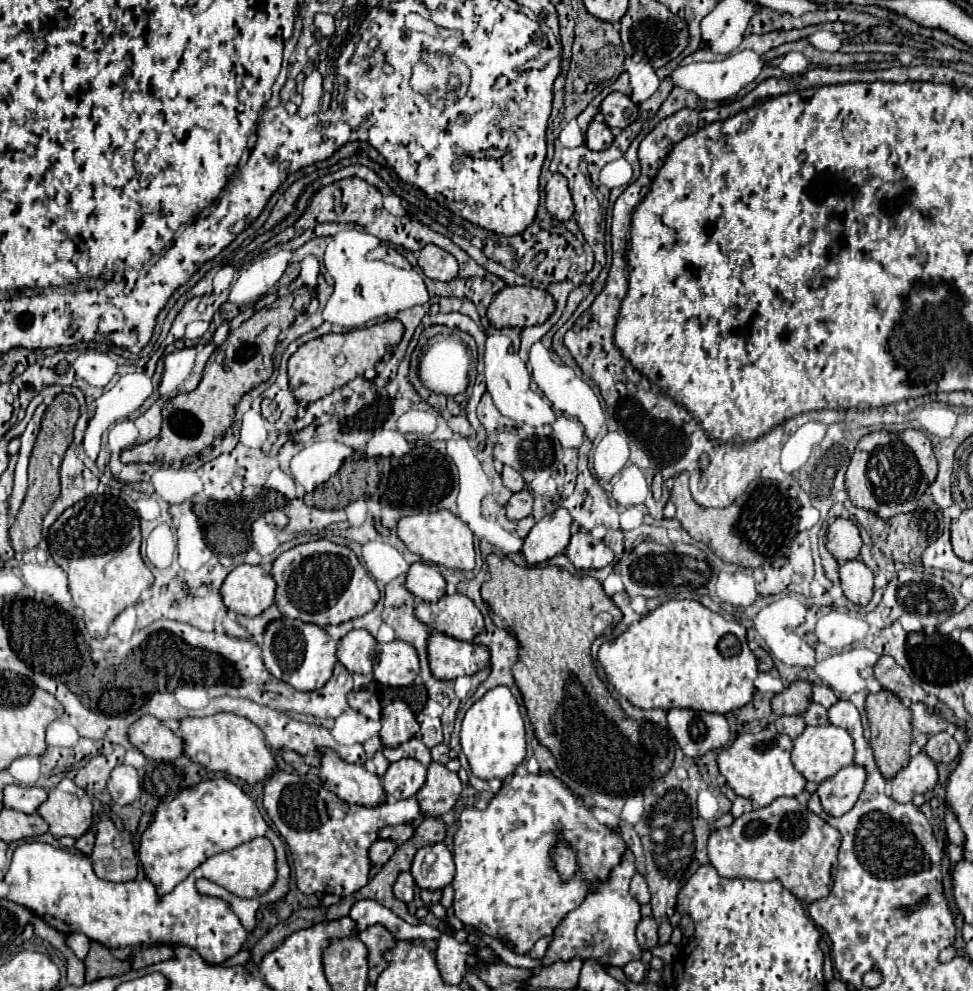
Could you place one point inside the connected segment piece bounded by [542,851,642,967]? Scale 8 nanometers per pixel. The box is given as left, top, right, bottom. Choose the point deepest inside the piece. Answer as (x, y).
(602, 928)

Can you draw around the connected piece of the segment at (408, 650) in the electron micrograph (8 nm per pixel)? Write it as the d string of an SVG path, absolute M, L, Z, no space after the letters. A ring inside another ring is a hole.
M390 641L382 643L378 649L378 659L374 665L374 679L386 687L408 687L414 683L420 665L418 653L410 643Z

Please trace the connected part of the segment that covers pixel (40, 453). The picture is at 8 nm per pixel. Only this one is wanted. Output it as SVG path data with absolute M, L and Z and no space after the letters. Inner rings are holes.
M60 393L54 397L54 401L48 405L44 417L42 417L42 427L38 433L38 439L34 443L34 451L30 455L30 465L28 465L28 477L30 477L30 485L26 491L26 499L18 511L18 515L14 517L8 533L10 533L10 543L14 547L16 553L22 553L26 549L32 549L40 543L42 539L42 531L40 531L40 523L42 517L46 515L46 511L50 509L52 501L58 497L60 493L60 481L58 481L58 469L60 469L60 461L68 449L68 445L72 443L72 431L76 425L76 419L80 417L78 413L78 401L68 395L68 393ZM64 403L72 405L72 411L64 411Z

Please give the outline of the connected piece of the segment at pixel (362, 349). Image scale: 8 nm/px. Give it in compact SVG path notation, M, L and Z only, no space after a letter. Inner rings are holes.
M388 319L372 327L362 327L348 333L328 333L312 341L306 341L288 359L288 379L294 397L302 403L304 401L310 403L326 397L334 389L352 381L354 377L364 375L368 367L374 367L382 359L388 347L396 347L400 343L402 335L404 335L404 325L398 319Z

